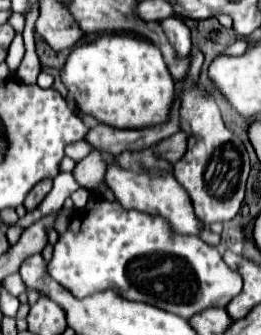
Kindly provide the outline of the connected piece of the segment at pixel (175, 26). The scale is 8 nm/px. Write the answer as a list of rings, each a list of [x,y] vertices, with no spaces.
[[[169,17],[169,19],[163,19],[159,21],[169,43],[173,45],[175,49],[175,55],[181,59],[181,57],[187,57],[191,53],[191,33],[189,33],[189,27],[177,19],[177,17]]]

